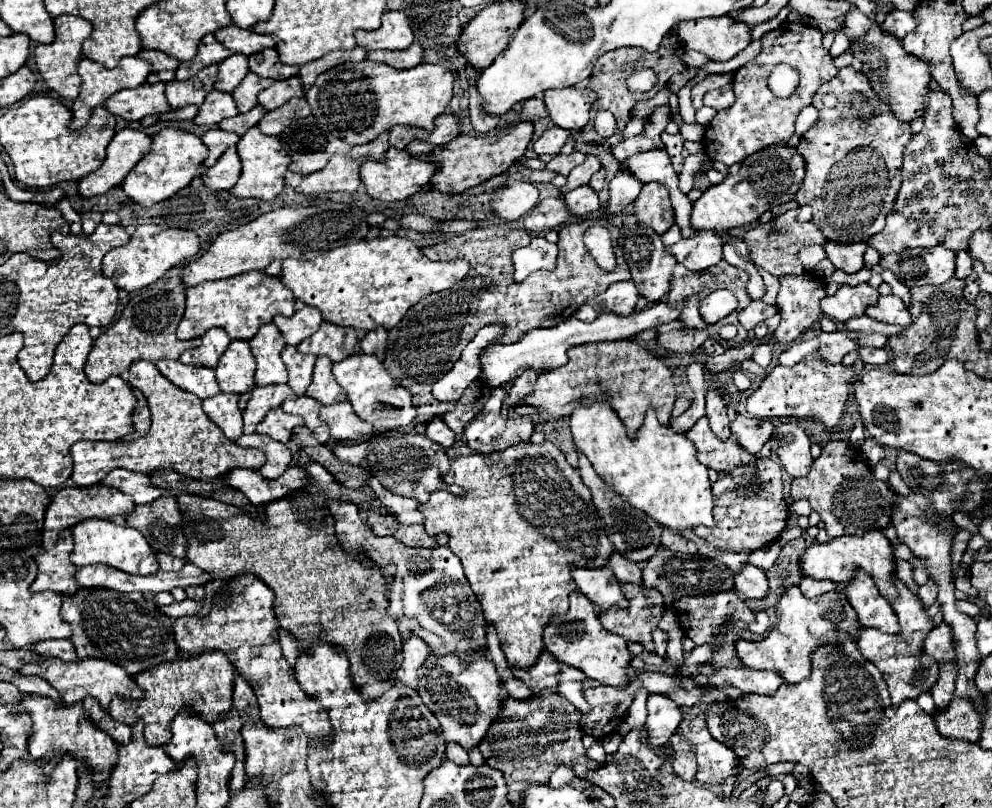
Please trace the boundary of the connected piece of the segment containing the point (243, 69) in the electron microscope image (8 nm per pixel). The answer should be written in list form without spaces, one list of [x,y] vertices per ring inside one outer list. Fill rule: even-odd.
[[[233,54],[225,58],[219,64],[219,74],[215,82],[215,90],[219,92],[233,92],[235,86],[247,76],[249,66],[247,66],[247,56],[243,54]]]

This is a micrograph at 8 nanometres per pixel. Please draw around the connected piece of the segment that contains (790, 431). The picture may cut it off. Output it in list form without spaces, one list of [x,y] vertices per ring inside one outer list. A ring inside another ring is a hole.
[[[785,424],[781,436],[777,438],[777,454],[783,464],[783,468],[793,476],[805,476],[813,464],[811,452],[809,452],[809,438],[807,434],[795,426],[795,424]]]

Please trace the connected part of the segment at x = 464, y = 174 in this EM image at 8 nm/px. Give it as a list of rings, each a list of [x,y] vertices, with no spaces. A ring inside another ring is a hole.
[[[519,122],[517,126],[511,128],[509,134],[505,134],[501,138],[459,134],[447,146],[431,146],[431,144],[413,140],[407,146],[407,152],[411,156],[417,156],[419,160],[435,162],[439,166],[437,172],[431,178],[433,190],[439,190],[439,192],[445,192],[445,194],[459,194],[459,192],[465,192],[467,188],[473,188],[473,186],[485,182],[491,176],[497,176],[497,174],[505,172],[513,162],[521,160],[521,156],[525,154],[525,148],[531,142],[531,138],[533,138],[533,122]]]

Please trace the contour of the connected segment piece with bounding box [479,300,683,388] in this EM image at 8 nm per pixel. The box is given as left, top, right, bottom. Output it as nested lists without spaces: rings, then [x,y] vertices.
[[[651,302],[647,304],[643,310],[633,312],[629,316],[619,316],[619,314],[607,314],[603,312],[597,320],[593,322],[581,322],[577,318],[567,318],[561,324],[553,326],[553,328],[539,328],[539,330],[529,330],[527,334],[523,334],[521,340],[513,342],[513,344],[491,344],[487,348],[481,350],[479,358],[481,358],[481,376],[479,380],[485,382],[485,386],[489,388],[501,388],[507,382],[511,382],[513,378],[519,376],[519,372],[523,372],[525,368],[533,368],[537,372],[547,370],[547,368],[557,368],[567,364],[567,350],[579,344],[587,344],[587,342],[605,342],[605,340],[623,340],[623,338],[633,338],[635,334],[649,330],[649,328],[657,328],[665,322],[677,320],[679,318],[679,310],[683,310],[683,306],[669,306],[667,302]]]

